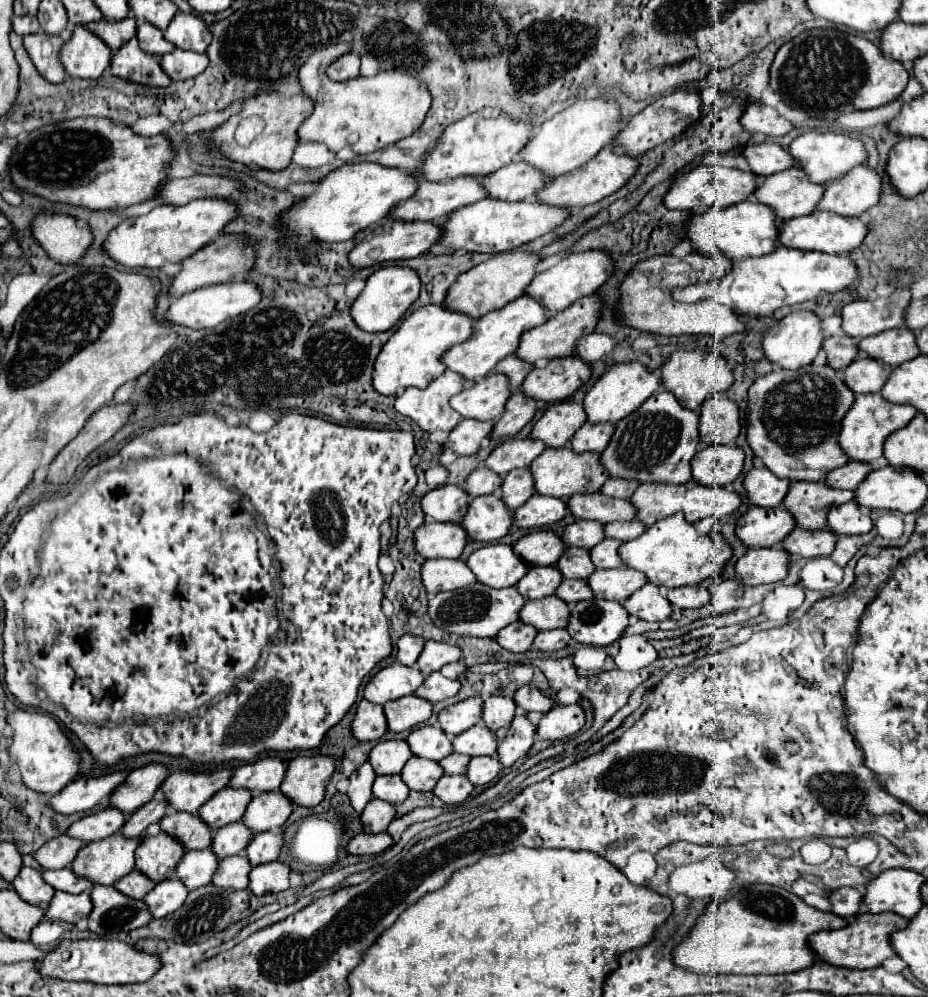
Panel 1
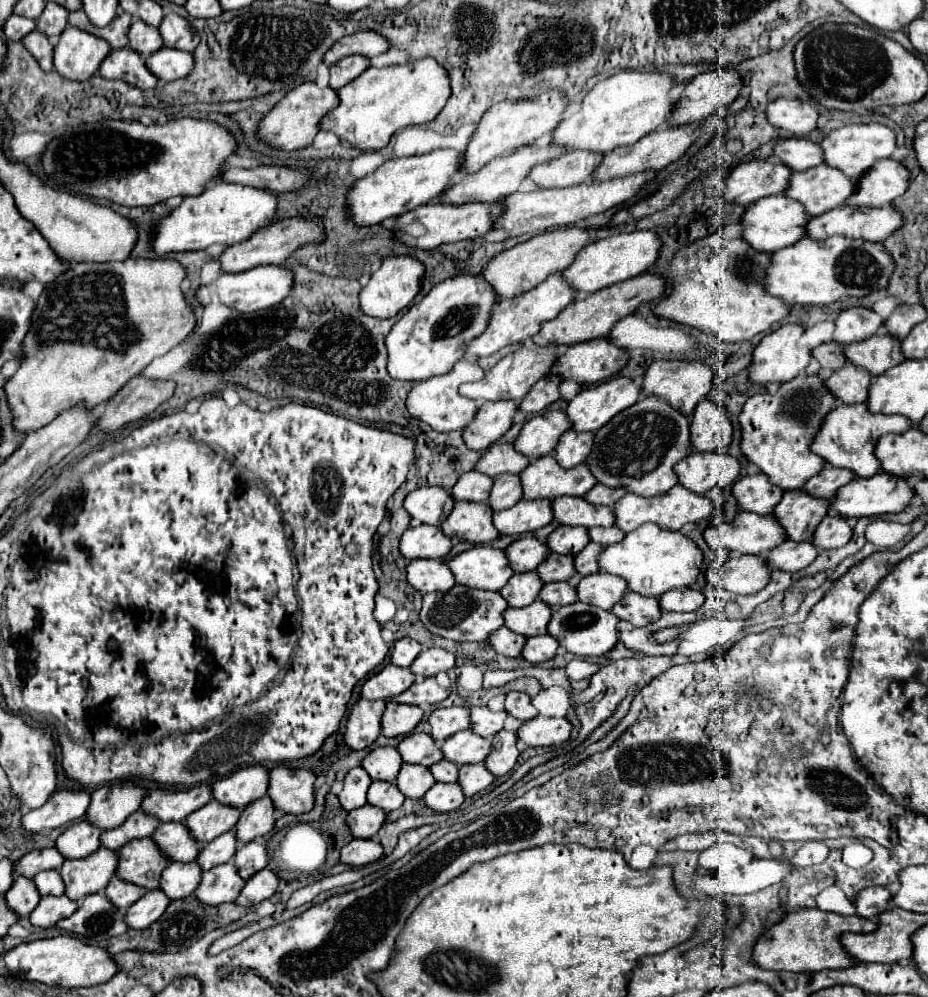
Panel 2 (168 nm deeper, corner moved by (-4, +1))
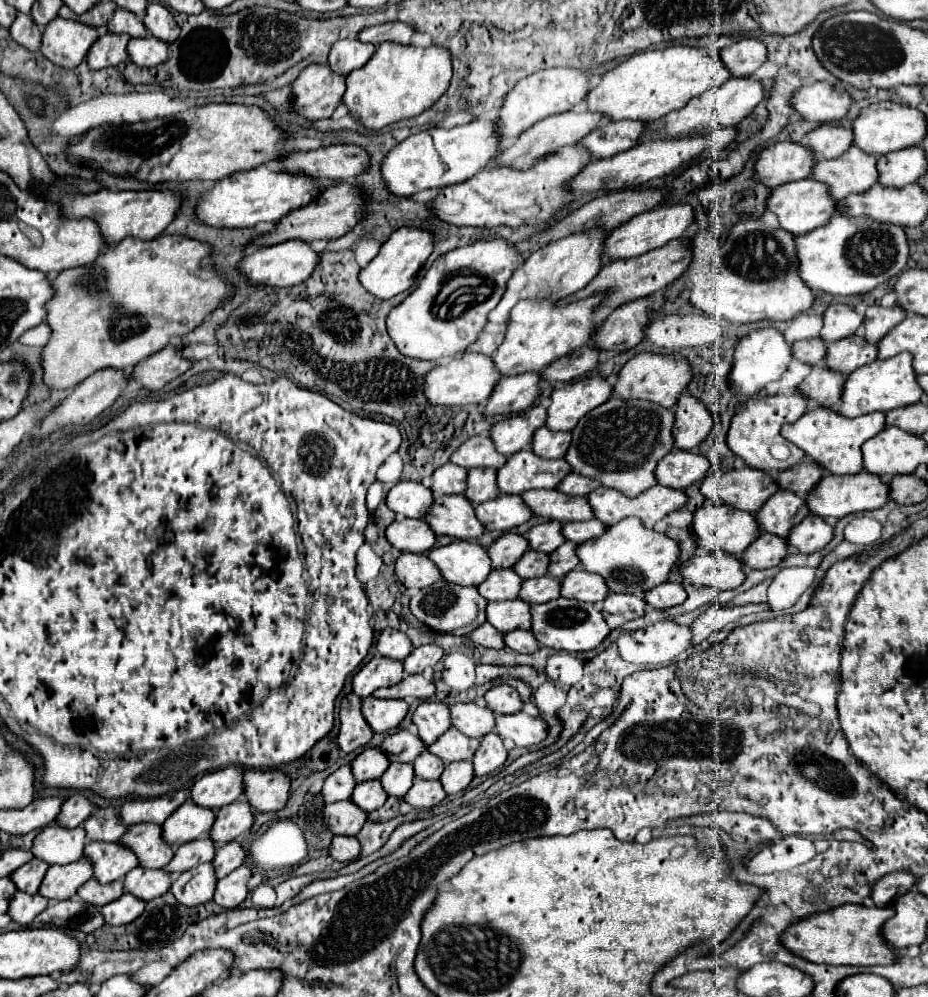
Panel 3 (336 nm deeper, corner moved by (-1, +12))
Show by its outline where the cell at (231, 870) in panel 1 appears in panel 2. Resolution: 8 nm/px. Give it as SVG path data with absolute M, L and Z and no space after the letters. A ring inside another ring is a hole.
M224 863L224 865L218 865L218 867L202 873L202 879L200 879L198 887L194 889L194 897L202 905L222 905L222 903L234 901L234 897L238 897L240 889L242 889L242 885L244 885L242 877L238 877L238 873L234 873L234 865Z

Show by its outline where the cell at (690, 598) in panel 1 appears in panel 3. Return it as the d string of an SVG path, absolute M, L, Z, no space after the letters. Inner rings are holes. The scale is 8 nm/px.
M663 582L663 584L647 590L647 594L645 594L645 602L659 610L683 604L685 598L687 598L687 592L685 592L683 584L675 584L675 582Z

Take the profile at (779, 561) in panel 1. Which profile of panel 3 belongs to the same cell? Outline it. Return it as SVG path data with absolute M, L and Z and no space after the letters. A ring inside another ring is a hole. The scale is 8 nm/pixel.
M727 552L693 556L681 566L681 574L695 586L713 586L715 590L735 590L745 580L743 562Z

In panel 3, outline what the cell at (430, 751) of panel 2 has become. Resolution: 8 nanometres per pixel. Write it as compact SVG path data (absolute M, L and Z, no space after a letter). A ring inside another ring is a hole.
M399 730L383 740L383 750L391 762L413 762L417 756L399 756L399 754L421 754L427 750L427 746L419 736L411 734L409 730Z

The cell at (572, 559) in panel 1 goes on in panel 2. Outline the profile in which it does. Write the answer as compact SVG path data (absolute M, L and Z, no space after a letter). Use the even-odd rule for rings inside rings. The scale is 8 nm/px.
M550 553L542 565L538 565L536 569L540 581L550 583L550 581L566 581L572 575L576 575L574 569L574 557L566 557L566 555L554 555Z

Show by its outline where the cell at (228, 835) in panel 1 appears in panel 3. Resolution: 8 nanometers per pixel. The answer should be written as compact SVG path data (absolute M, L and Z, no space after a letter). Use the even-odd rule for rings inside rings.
M209 836L197 838L189 844L179 846L175 852L175 858L165 866L165 870L181 874L181 872L185 872L197 864L211 862L211 858L215 856L215 850L217 850L217 846L215 846L215 842L211 842Z

